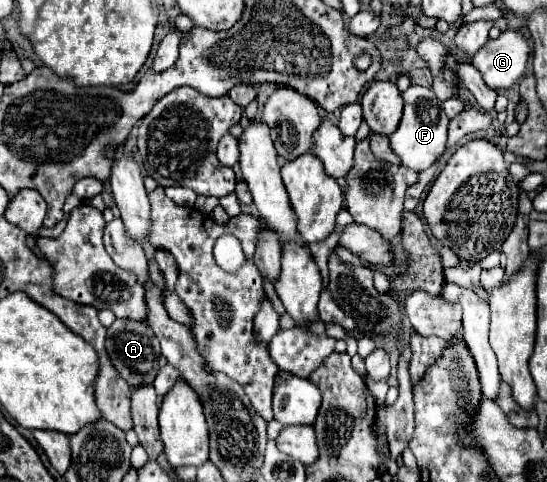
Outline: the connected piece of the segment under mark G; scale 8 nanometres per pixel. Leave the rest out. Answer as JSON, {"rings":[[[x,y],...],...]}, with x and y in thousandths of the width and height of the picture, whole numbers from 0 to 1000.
{"rings":[[[920,64],[909,81],[894,81],[861,131],[879,147],[894,185],[927,189],[952,164],[967,106],[967,85],[949,64]]]}

